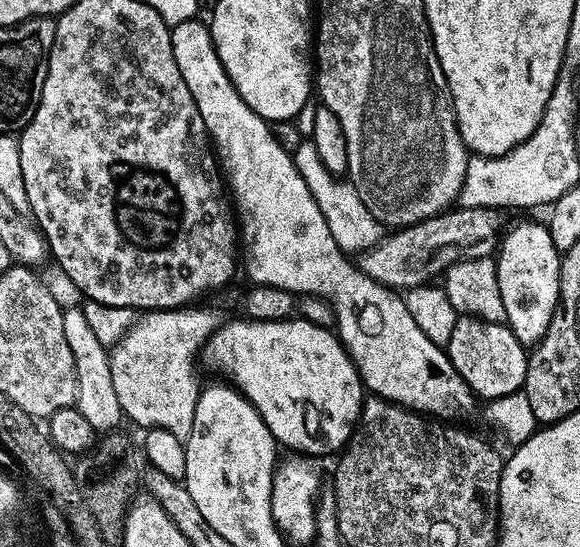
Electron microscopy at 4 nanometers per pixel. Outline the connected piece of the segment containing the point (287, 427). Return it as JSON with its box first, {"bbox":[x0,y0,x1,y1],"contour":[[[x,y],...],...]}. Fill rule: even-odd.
{"bbox":[203,319,363,459],"contour":[[[304,319],[283,321],[226,320],[203,346],[203,357],[222,373],[233,388],[257,408],[271,435],[289,451],[318,459],[324,453],[336,454],[345,448],[361,416],[363,386],[361,377],[333,329],[324,329]]]}

